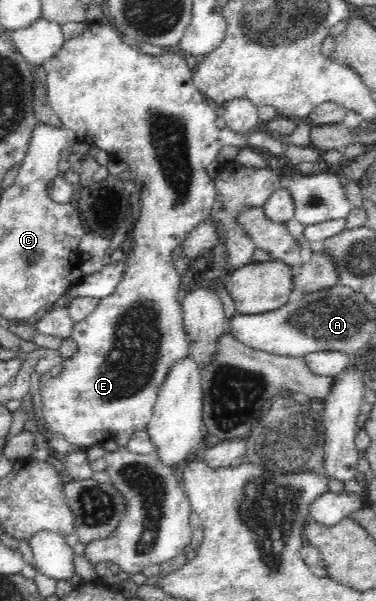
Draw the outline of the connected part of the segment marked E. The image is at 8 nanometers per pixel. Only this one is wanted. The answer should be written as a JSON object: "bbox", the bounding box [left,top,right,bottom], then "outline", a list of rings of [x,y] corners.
{"bbox":[41,20,312,449],"outline":[[[107,20],[89,24],[78,38],[66,40],[61,49],[45,66],[49,105],[59,116],[63,128],[75,133],[77,143],[98,146],[108,152],[111,161],[126,162],[132,182],[142,184],[141,191],[135,196],[138,220],[132,228],[134,250],[126,274],[110,296],[99,299],[94,312],[75,323],[71,337],[77,344],[76,354],[62,359],[60,374],[48,379],[41,387],[41,409],[49,428],[62,434],[70,444],[89,449],[117,434],[146,431],[161,384],[174,364],[190,356],[183,312],[176,298],[180,288],[179,276],[167,254],[190,229],[212,213],[216,189],[213,179],[206,173],[208,164],[216,160],[223,146],[247,147],[247,141],[253,135],[275,139],[284,145],[308,147],[312,128],[300,122],[291,135],[283,136],[270,131],[267,123],[258,121],[246,136],[235,135],[230,128],[219,130],[215,126],[217,105],[198,90],[193,81],[194,69],[188,66],[180,51],[173,49],[162,56],[148,56],[139,47],[124,43]]]}

